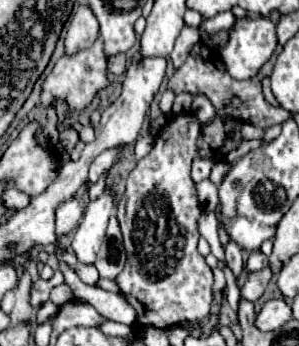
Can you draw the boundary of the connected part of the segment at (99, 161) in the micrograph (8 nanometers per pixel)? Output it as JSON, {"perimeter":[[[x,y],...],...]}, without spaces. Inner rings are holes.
{"perimeter":[[[111,149],[111,151],[101,153],[101,155],[91,163],[91,167],[89,167],[87,185],[97,183],[97,179],[101,177],[101,173],[103,173],[103,171],[107,171],[107,169],[111,169],[111,165],[119,161],[119,157],[121,157],[121,149]]]}

